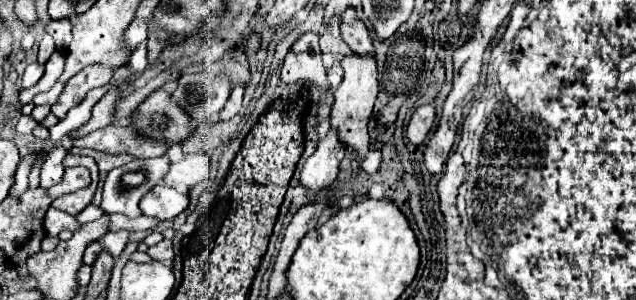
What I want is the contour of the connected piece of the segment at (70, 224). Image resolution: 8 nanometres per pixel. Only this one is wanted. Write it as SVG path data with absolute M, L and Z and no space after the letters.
M50 207L46 212L43 223L46 234L53 237L58 236L62 230L75 232L81 226L76 221L75 216L59 211L53 207Z

